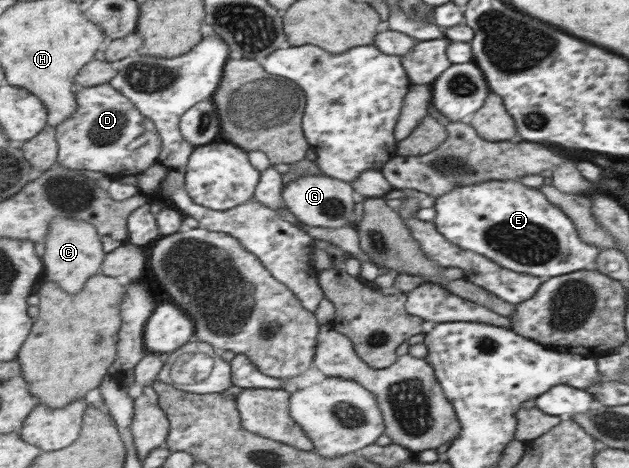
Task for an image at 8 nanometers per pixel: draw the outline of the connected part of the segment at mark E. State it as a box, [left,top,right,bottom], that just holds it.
[433,180,599,280]

